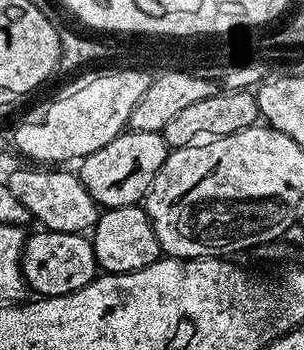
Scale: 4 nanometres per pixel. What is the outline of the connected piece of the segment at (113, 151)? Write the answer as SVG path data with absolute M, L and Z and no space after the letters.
M127 129L108 145L96 149L96 153L81 160L76 174L82 180L84 189L98 203L99 208L138 205L145 200L148 189L164 165L168 148L162 134L156 131L135 131Z

